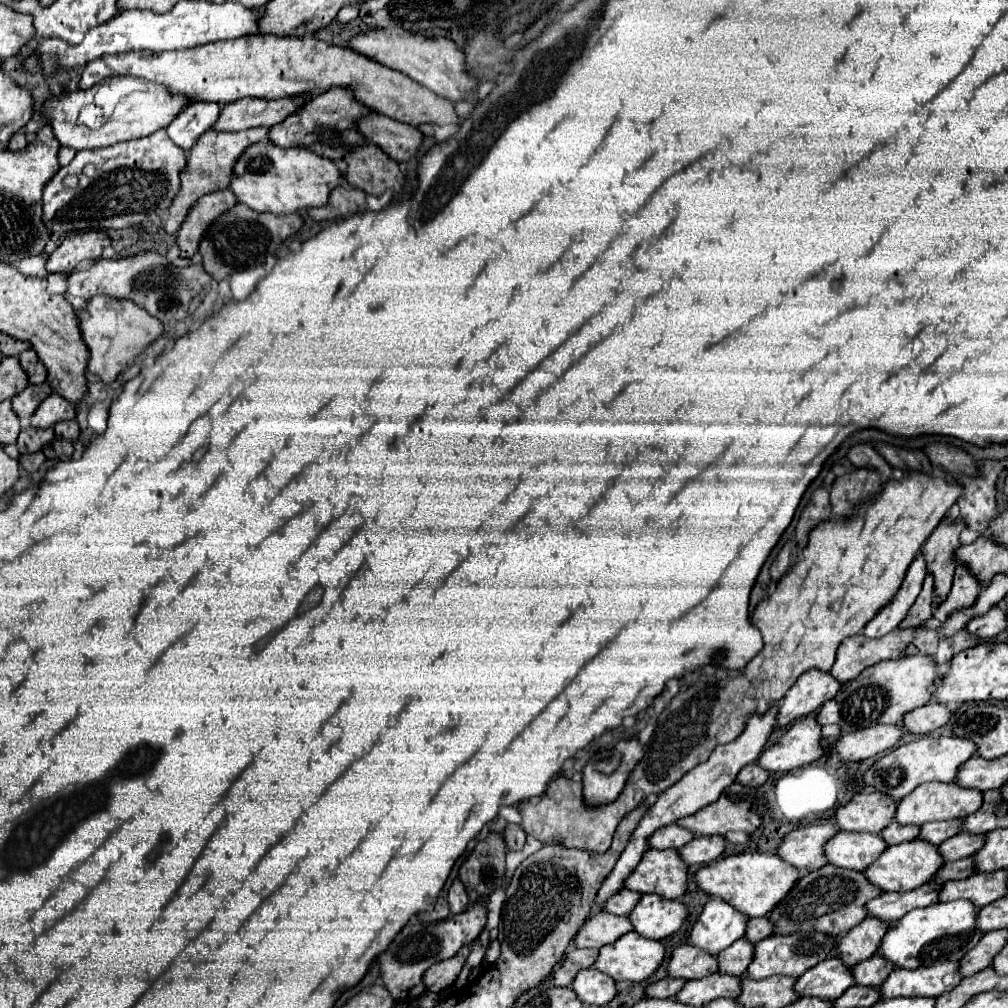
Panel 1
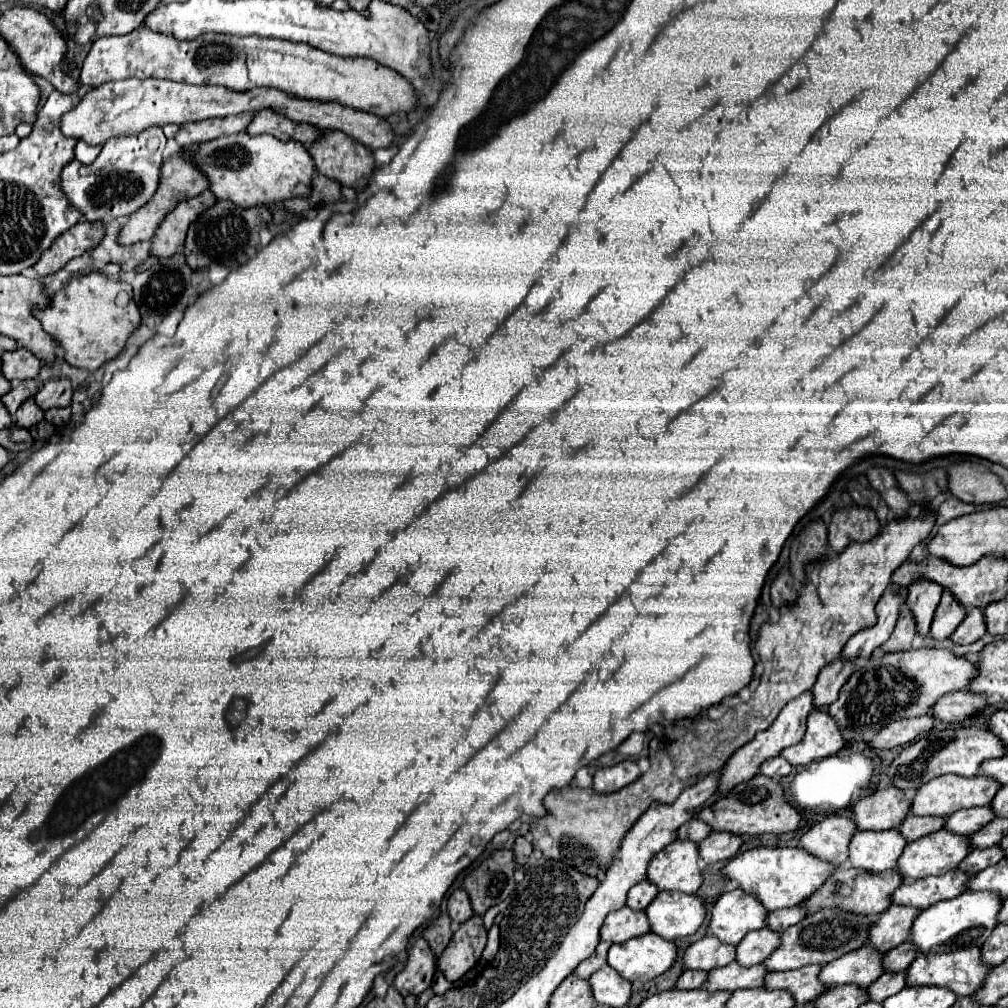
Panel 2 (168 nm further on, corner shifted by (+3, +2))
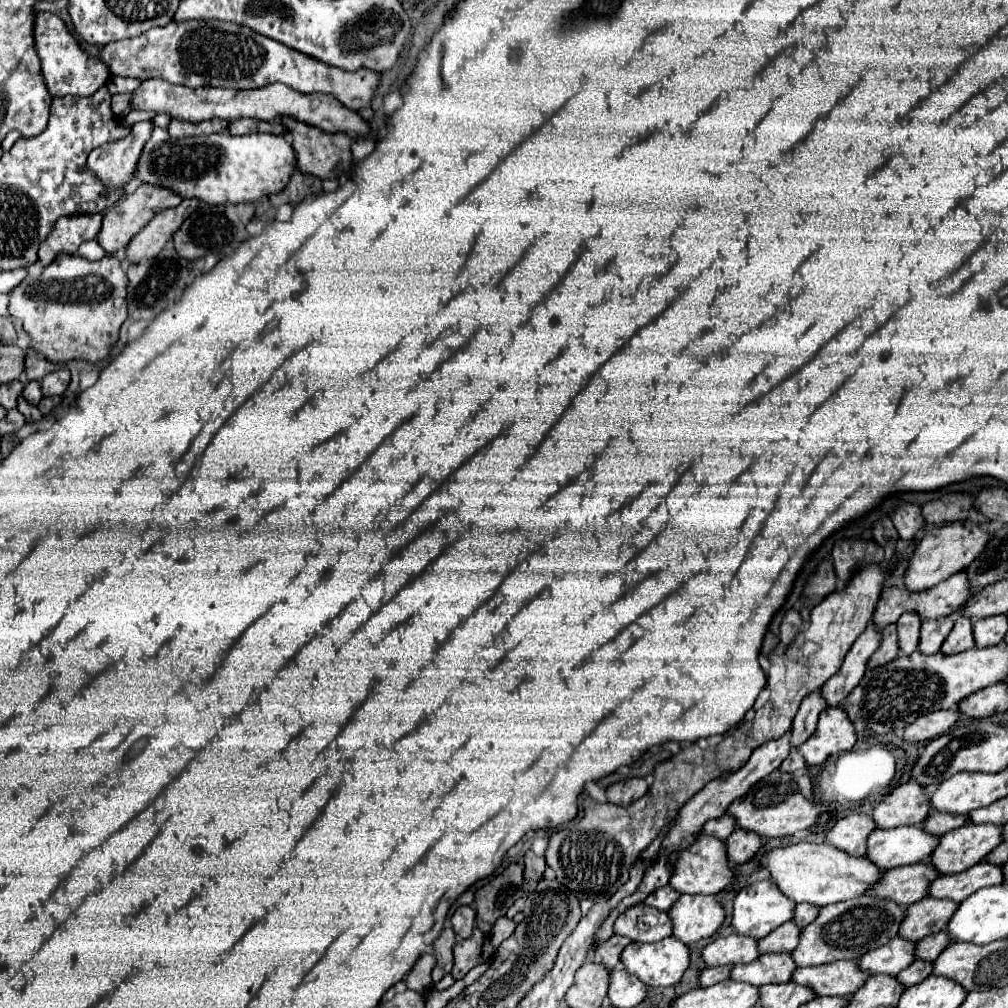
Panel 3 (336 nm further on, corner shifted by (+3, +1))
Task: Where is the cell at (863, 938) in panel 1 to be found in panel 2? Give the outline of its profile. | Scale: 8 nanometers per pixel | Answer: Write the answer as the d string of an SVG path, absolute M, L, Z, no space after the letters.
M889 906L869 928L867 944L881 954L885 954L885 950L891 950L893 946L903 944L917 914L919 910L909 910L909 906Z

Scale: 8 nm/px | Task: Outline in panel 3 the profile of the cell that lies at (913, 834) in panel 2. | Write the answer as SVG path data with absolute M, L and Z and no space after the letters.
M931 811L929 819L923 823L923 827L925 827L925 831L941 837L957 827L963 827L965 823L969 823L969 815L945 815L941 811Z

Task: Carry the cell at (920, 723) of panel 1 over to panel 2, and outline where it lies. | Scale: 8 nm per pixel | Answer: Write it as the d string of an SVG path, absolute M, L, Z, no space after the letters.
M967 690L961 692L953 692L953 694L945 694L943 698L939 698L935 702L935 706L931 708L931 716L939 722L961 722L967 716L975 714L977 710L985 708L985 698L969 694Z

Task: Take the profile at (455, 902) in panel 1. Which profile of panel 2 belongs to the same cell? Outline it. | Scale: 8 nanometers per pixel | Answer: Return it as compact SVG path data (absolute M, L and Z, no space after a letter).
M457 888L451 892L451 896L447 900L447 910L449 910L449 916L453 922L465 922L473 916L469 896L463 888Z

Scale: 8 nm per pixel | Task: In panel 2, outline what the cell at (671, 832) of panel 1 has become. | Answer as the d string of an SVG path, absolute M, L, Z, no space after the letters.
M693 818L693 820L689 820L687 824L683 824L683 826L677 830L677 840L701 842L709 832L711 832L711 828L709 828L705 822Z

